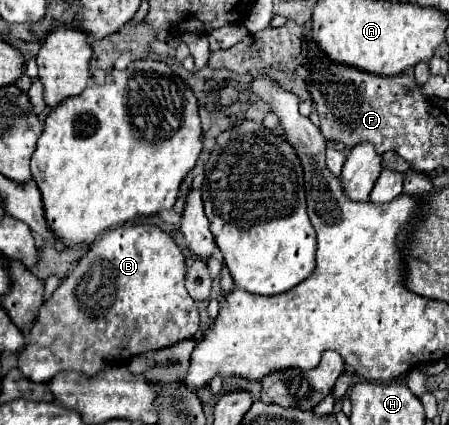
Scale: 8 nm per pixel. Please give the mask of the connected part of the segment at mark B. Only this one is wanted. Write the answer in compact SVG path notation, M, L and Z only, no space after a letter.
M153 224L117 226L109 234L105 234L103 238L99 238L91 244L89 252L79 260L75 270L67 274L67 278L61 282L61 286L43 304L43 308L39 310L39 320L35 322L35 326L27 334L27 344L19 354L19 364L17 366L19 366L21 374L25 378L31 378L33 382L49 382L57 372L65 372L65 370L75 370L75 372L81 372L85 376L93 376L95 372L99 372L107 364L125 362L135 354L155 350L155 348L165 348L169 344L175 344L181 338L193 338L197 330L199 330L199 312L197 312L197 306L195 306L195 302L191 300L191 296L187 294L187 288L185 288L185 256L181 252L181 248L175 244L175 240L171 238L171 234L163 232L159 226L153 226Z

